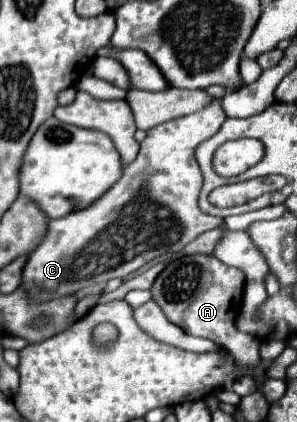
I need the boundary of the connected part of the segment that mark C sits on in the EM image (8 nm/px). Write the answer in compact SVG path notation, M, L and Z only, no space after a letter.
M217 98L213 100L213 104L209 104L207 108L203 108L193 116L183 116L151 128L147 132L147 140L141 142L139 156L135 158L133 164L125 168L121 180L117 180L113 188L109 188L91 206L83 210L75 210L57 220L49 220L47 234L43 236L39 246L31 252L29 262L23 270L21 284L29 290L29 294L35 296L37 300L49 300L49 298L59 298L59 296L89 288L93 284L103 284L111 278L125 278L131 272L139 270L143 264L151 262L153 258L159 258L169 252L181 252L199 234L219 228L223 224L223 218L209 216L201 212L201 208L197 206L203 178L193 152L201 142L217 134L225 118L227 116L221 110L219 98Z

